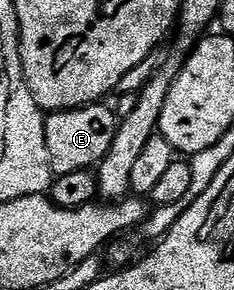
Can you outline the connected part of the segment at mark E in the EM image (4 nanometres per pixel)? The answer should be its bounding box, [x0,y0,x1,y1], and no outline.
[44,104,118,177]

